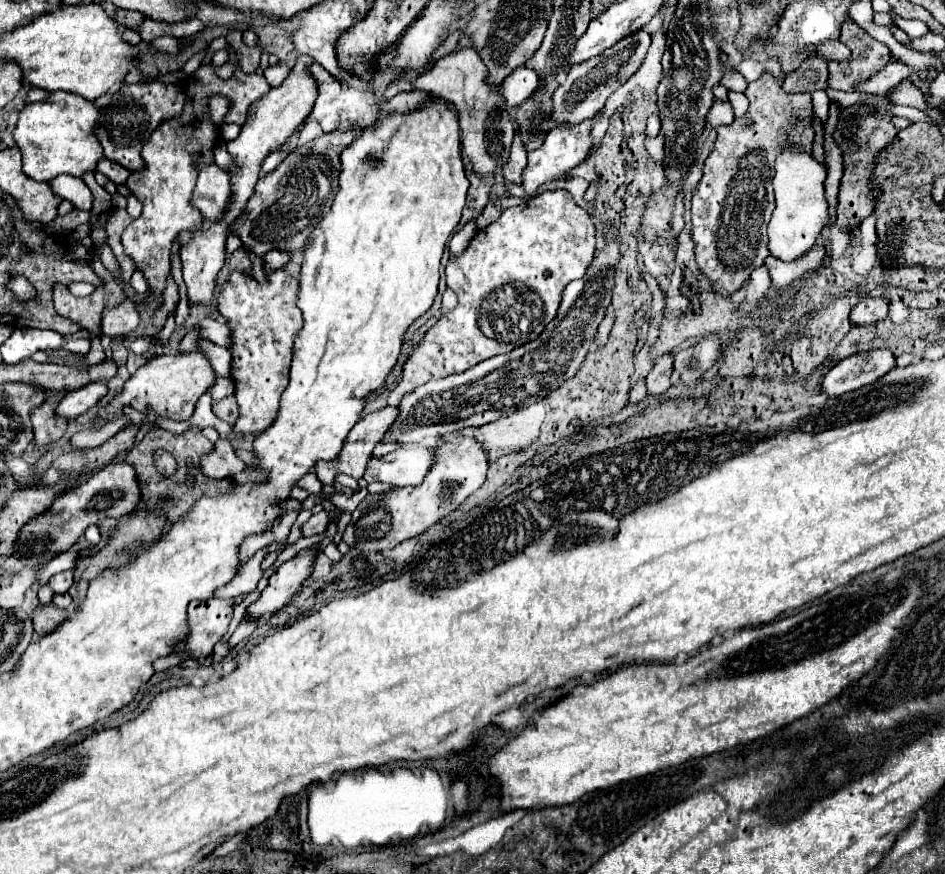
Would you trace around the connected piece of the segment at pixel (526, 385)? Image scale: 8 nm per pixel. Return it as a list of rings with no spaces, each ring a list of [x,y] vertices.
[[[611,226],[611,230],[605,234],[603,246],[589,264],[587,274],[579,280],[569,282],[561,292],[557,316],[545,326],[537,340],[531,340],[525,346],[515,348],[507,354],[483,360],[467,372],[443,380],[431,380],[429,384],[415,388],[415,392],[405,394],[397,406],[399,414],[381,442],[397,442],[399,446],[425,442],[429,438],[443,438],[451,442],[457,436],[463,436],[467,428],[477,428],[495,422],[517,412],[519,408],[537,402],[539,398],[547,396],[553,388],[575,376],[589,348],[593,346],[597,326],[601,324],[605,310],[611,304],[611,290],[615,286],[615,266],[621,258],[619,250],[621,240],[617,240],[617,232]]]

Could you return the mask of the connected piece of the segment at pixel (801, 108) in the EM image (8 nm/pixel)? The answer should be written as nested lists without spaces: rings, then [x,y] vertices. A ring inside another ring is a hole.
[[[763,74],[759,80],[751,82],[745,90],[749,98],[749,110],[743,118],[737,118],[731,126],[717,128],[715,150],[707,156],[703,178],[693,194],[691,202],[691,220],[693,220],[693,242],[695,242],[695,262],[701,274],[711,282],[711,288],[717,294],[731,296],[747,282],[747,274],[763,264],[769,256],[767,248],[767,224],[773,212],[773,176],[775,176],[775,158],[789,144],[797,146],[803,152],[813,152],[815,130],[811,128],[813,104],[811,94],[787,94],[781,84],[775,82],[771,74]],[[753,120],[753,126],[747,128],[745,122]]]

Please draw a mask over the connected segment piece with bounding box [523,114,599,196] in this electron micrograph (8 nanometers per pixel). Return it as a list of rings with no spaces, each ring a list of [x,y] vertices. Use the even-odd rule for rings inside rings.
[[[599,114],[589,118],[589,120],[583,120],[581,124],[563,124],[563,126],[557,126],[557,128],[553,128],[547,134],[543,146],[539,150],[533,150],[533,154],[529,154],[527,168],[523,170],[523,188],[527,190],[527,194],[535,196],[543,184],[571,178],[571,170],[577,168],[589,156],[591,148],[595,146],[591,130],[593,130],[593,126],[597,122],[599,122]]]

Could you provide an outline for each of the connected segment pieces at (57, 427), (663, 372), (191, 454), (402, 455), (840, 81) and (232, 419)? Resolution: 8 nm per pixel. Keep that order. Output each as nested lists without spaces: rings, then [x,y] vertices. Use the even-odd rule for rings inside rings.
[[[45,402],[41,408],[33,410],[33,416],[31,416],[33,434],[35,434],[33,446],[37,446],[37,448],[45,448],[45,446],[53,444],[67,430],[67,420],[53,416],[55,406],[57,406],[57,402],[51,402],[51,404]]]
[[[669,354],[667,356],[661,356],[655,362],[653,370],[645,378],[647,394],[649,396],[659,396],[659,394],[663,394],[671,386],[671,370],[673,370],[673,360],[669,358]]]
[[[193,428],[181,436],[165,436],[163,438],[163,448],[171,454],[177,454],[177,464],[179,464],[179,472],[185,474],[185,462],[189,458],[193,458],[193,462],[201,462],[203,454],[209,454],[215,450],[213,442],[209,442],[201,430]]]
[[[411,446],[389,452],[383,458],[371,458],[363,478],[367,482],[387,482],[393,486],[417,486],[435,464],[435,446]]]
[[[849,20],[841,30],[843,44],[851,48],[851,60],[845,64],[829,64],[829,86],[833,90],[855,92],[857,84],[865,82],[869,76],[881,72],[891,60],[889,48],[863,32],[855,22]]]
[[[227,396],[227,398],[219,400],[219,402],[213,402],[213,412],[217,414],[217,418],[221,418],[229,426],[233,426],[237,422],[237,418],[239,418],[237,400],[233,396]]]

